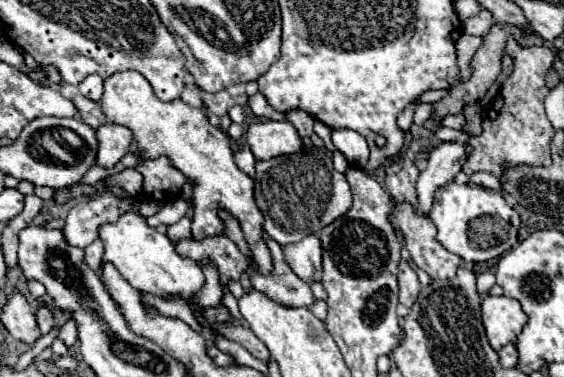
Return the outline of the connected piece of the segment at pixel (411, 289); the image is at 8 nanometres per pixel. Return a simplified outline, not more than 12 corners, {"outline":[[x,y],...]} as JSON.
{"outline":[[400,262],[398,300],[414,304],[420,282],[410,264]]}

